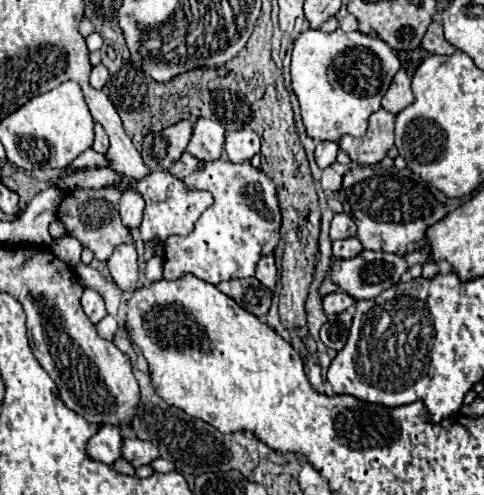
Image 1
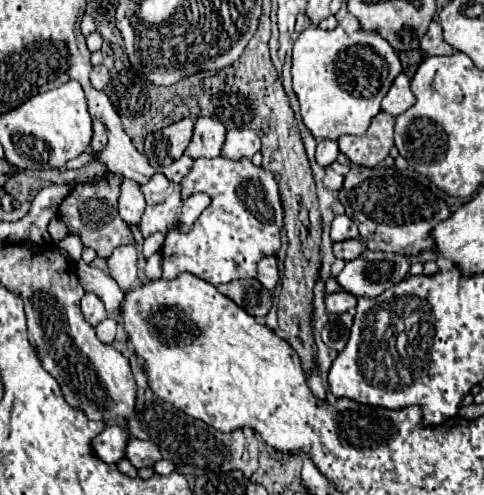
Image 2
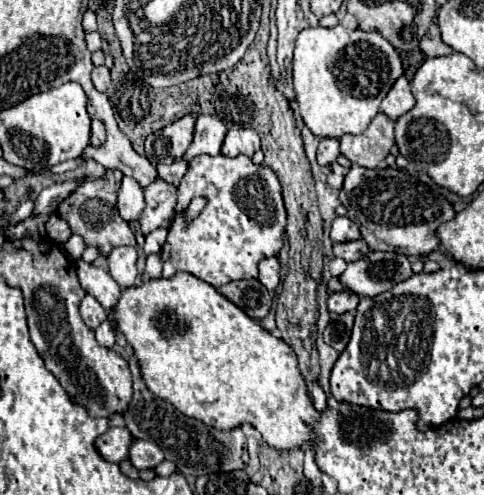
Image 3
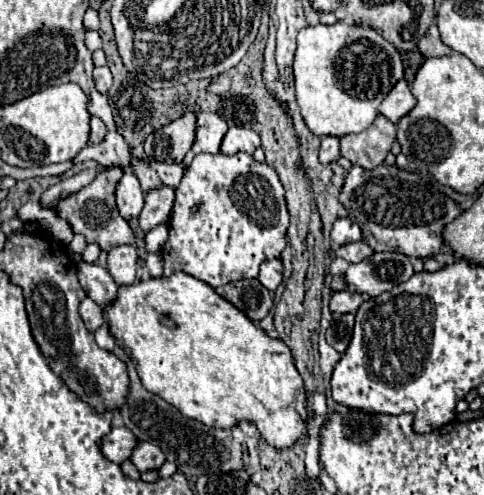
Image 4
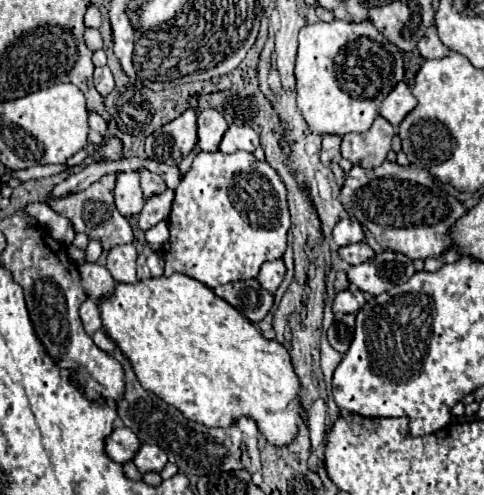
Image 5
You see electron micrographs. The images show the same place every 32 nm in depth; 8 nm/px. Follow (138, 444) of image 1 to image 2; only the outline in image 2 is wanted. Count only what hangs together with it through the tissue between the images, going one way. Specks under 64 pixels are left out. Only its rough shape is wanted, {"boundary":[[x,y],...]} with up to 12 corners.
{"boundary":[[130,438],[126,456],[136,468],[162,460],[156,444]]}

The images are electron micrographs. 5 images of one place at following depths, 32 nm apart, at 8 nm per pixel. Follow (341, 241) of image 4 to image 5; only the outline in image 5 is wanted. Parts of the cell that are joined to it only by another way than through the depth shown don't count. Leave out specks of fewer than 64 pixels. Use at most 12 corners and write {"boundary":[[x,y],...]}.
{"boundary":[[344,218],[334,228],[334,242],[342,248],[364,242],[358,220]]}

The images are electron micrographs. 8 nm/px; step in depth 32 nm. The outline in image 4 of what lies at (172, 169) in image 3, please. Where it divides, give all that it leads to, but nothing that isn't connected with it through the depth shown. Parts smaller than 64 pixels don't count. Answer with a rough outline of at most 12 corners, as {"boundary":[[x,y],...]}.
{"boundary":[[150,162],[162,182],[170,188],[180,184],[180,164]]}

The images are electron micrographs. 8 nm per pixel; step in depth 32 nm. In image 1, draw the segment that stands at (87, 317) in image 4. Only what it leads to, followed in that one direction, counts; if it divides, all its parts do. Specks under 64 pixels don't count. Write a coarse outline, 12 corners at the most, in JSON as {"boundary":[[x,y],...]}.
{"boundary":[[84,290],[82,308],[92,324],[108,314],[94,290]]}

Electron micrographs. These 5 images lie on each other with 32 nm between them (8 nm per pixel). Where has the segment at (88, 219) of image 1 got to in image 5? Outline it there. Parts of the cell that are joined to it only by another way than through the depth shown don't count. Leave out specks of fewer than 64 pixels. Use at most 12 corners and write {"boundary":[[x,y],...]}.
{"boundary":[[116,176],[84,192],[50,198],[76,232],[106,250],[132,242],[130,222],[114,206]]}

